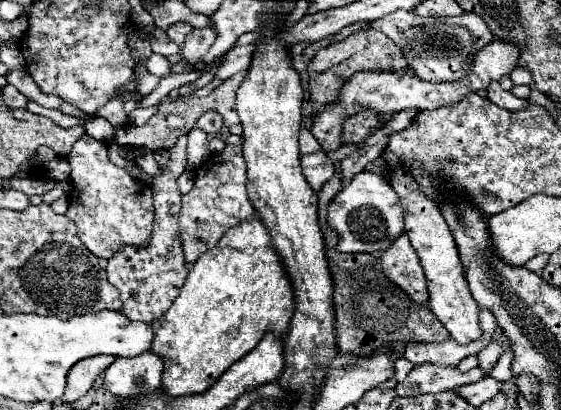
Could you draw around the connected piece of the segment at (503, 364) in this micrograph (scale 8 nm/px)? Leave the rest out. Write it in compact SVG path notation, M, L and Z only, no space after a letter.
M509 346L509 348L501 354L501 358L499 358L499 362L495 364L495 368L491 370L493 378L499 378L501 382L509 380L509 378L513 376L513 372L511 372L511 364L513 364L513 350L511 350L511 346Z

